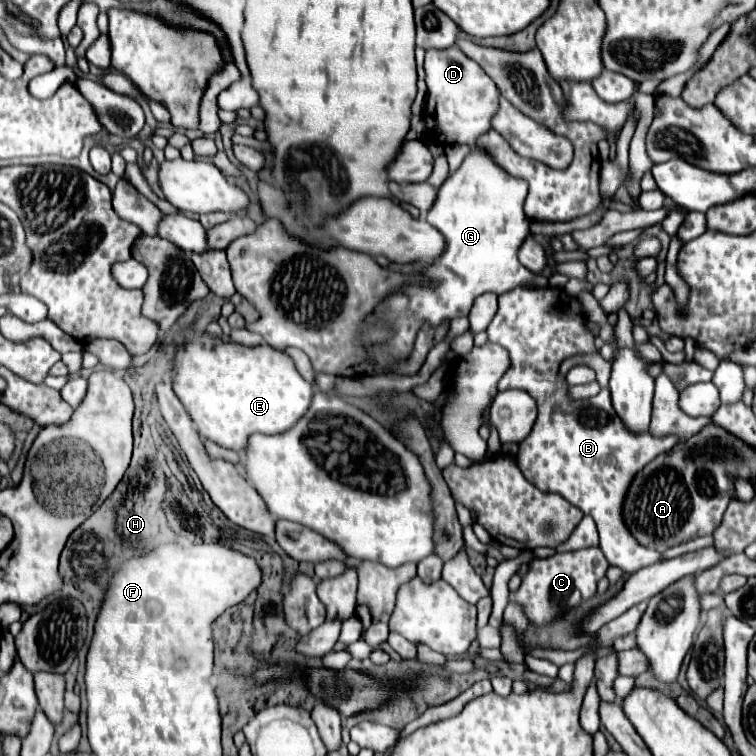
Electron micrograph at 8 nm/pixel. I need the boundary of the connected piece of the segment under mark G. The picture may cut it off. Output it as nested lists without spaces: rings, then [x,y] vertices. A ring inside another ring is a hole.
[[[473,148],[463,164],[445,180],[433,208],[425,216],[425,220],[445,234],[447,240],[445,254],[425,270],[425,276],[439,280],[441,284],[435,290],[425,286],[409,286],[395,292],[369,315],[371,324],[375,320],[385,320],[395,330],[395,336],[387,346],[377,346],[375,352],[371,352],[381,368],[395,358],[405,358],[411,352],[413,340],[423,322],[437,326],[443,320],[467,316],[473,300],[485,292],[503,294],[521,286],[523,282],[547,286],[545,278],[533,276],[533,272],[529,272],[517,260],[517,250],[529,234],[529,218],[523,214],[527,188],[529,186],[525,180],[509,176],[503,168],[497,168],[497,164],[493,164],[493,160],[481,152],[481,148]]]

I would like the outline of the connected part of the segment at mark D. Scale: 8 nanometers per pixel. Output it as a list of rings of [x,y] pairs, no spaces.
[[[451,46],[447,50],[427,50],[425,74],[429,88],[425,104],[427,130],[441,144],[467,144],[473,148],[477,136],[483,136],[491,130],[491,118],[493,112],[497,112],[499,100],[497,86],[457,46]]]

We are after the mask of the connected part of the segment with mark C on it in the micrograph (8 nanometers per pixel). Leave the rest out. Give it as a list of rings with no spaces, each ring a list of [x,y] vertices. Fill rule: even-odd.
[[[599,546],[581,548],[575,552],[555,552],[549,558],[535,558],[529,562],[529,570],[521,578],[519,590],[511,592],[509,598],[525,608],[527,618],[535,626],[541,626],[559,618],[563,612],[577,606],[579,602],[591,598],[597,590],[597,580],[605,576],[607,568],[609,562],[605,560]]]

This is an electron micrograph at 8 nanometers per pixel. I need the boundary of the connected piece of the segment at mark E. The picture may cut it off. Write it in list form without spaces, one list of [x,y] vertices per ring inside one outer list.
[[[187,326],[183,334],[183,344],[175,348],[173,358],[173,390],[189,416],[193,418],[199,434],[223,448],[243,452],[247,448],[247,438],[255,432],[261,434],[281,434],[289,430],[305,414],[313,398],[313,384],[309,384],[295,368],[295,362],[287,352],[271,348],[269,344],[243,346],[235,344],[223,336],[211,336],[207,332],[197,332]]]

